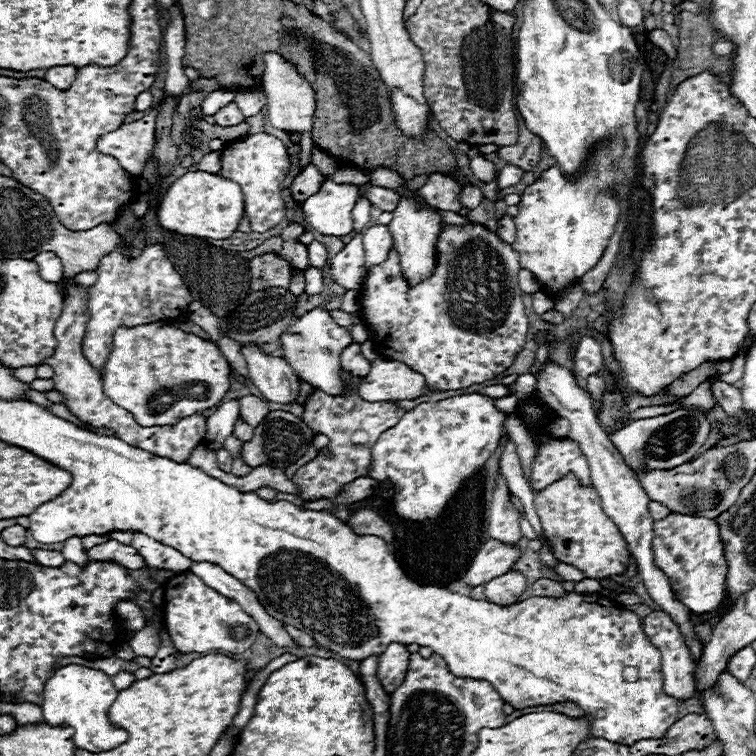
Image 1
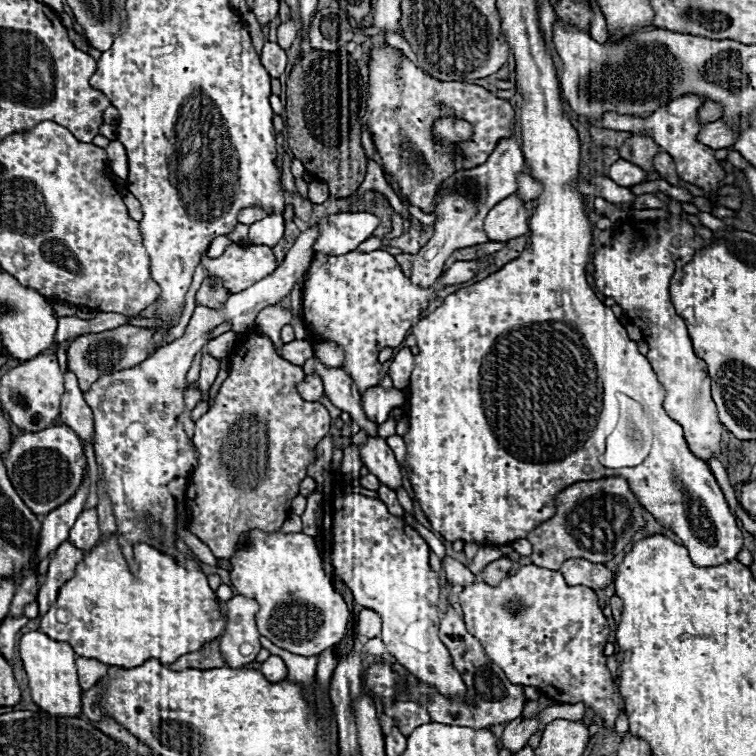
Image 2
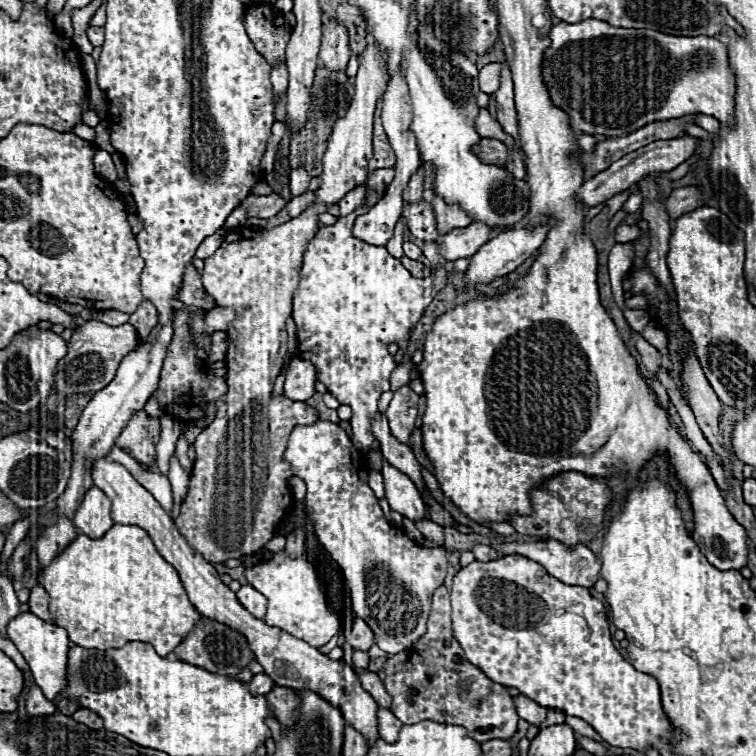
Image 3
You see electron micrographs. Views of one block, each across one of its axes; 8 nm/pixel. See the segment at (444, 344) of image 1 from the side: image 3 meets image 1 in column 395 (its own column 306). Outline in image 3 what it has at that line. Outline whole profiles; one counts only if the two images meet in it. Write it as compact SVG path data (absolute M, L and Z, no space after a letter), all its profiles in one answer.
M394 166L372 170L372 176L362 186L374 186L374 194L366 198L366 206L354 210L354 214L348 214L346 218L340 218L334 226L324 226L316 232L316 236L310 240L306 252L304 252L304 264L298 278L298 288L294 292L292 302L292 318L296 322L296 340L298 350L304 356L304 360L314 362L316 366L316 378L328 388L328 392L344 406L352 408L352 442L360 452L370 452L368 448L374 442L374 436L370 432L370 418L378 412L378 398L382 392L390 390L390 374L396 368L394 358L388 354L388 344L406 344L408 334L414 330L418 320L422 318L424 310L430 306L430 302L438 296L438 292L450 282L450 274L438 266L432 270L428 278L414 278L410 272L400 264L398 258L390 256L386 248L382 246L370 246L358 238L352 236L354 218L358 214L366 214L378 198L382 196L386 184L390 184L394 178Z

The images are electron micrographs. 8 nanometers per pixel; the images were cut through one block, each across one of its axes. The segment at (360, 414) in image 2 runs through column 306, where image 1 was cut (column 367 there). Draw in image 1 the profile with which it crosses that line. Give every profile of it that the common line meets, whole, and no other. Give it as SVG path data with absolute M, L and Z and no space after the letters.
M350 344L340 356L340 364L346 372L356 376L366 376L370 372L370 362L362 356L360 344Z

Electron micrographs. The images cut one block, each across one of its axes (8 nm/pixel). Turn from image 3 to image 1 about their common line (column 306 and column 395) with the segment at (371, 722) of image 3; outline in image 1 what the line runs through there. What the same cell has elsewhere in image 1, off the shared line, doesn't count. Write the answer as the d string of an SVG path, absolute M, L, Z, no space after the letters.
M392 644L384 650L384 654L378 656L378 678L382 688L392 694L406 678L408 664L410 664L410 652L404 644Z

